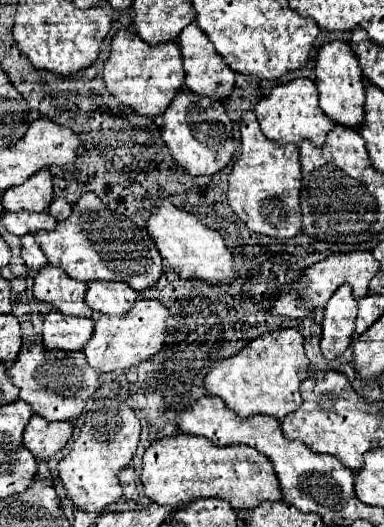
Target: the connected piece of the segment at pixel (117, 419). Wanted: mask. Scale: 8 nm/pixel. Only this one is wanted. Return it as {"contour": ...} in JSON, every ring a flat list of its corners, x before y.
{"contour":[[105,397,89,405,79,437,75,439,67,457,61,459,57,465,59,479,63,481,63,487,77,509,103,511,107,505,115,503,121,497,117,475,125,465,131,463,139,443,139,431,141,423,135,411,123,401]]}

